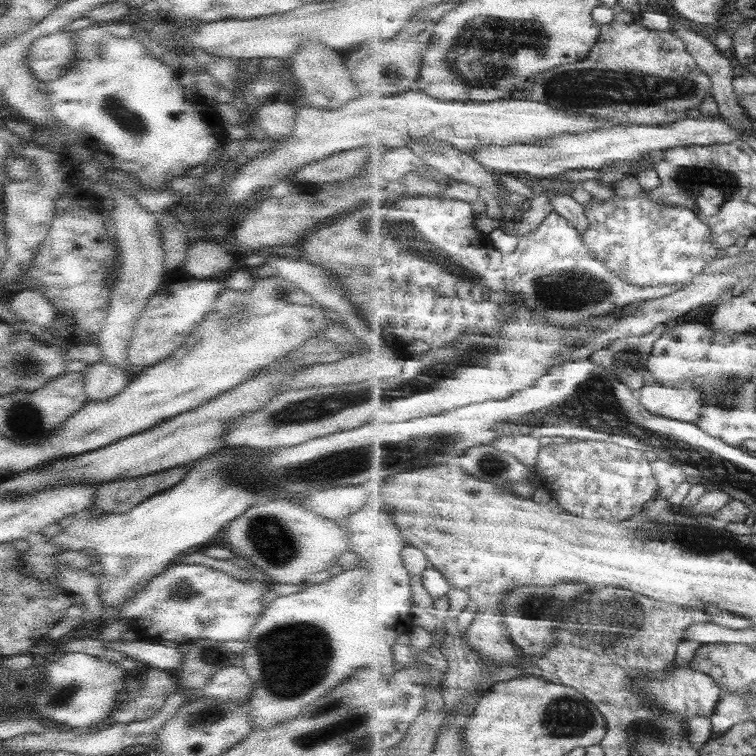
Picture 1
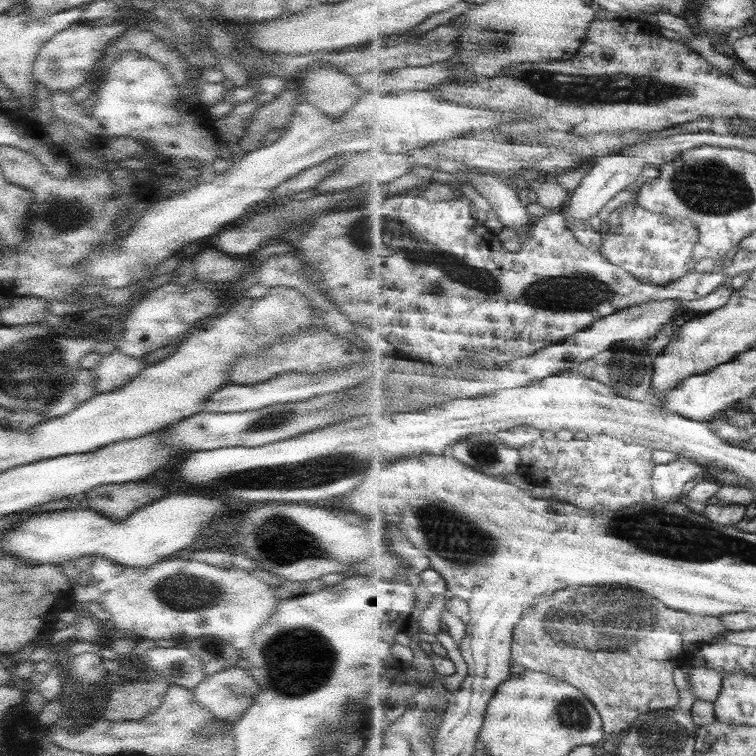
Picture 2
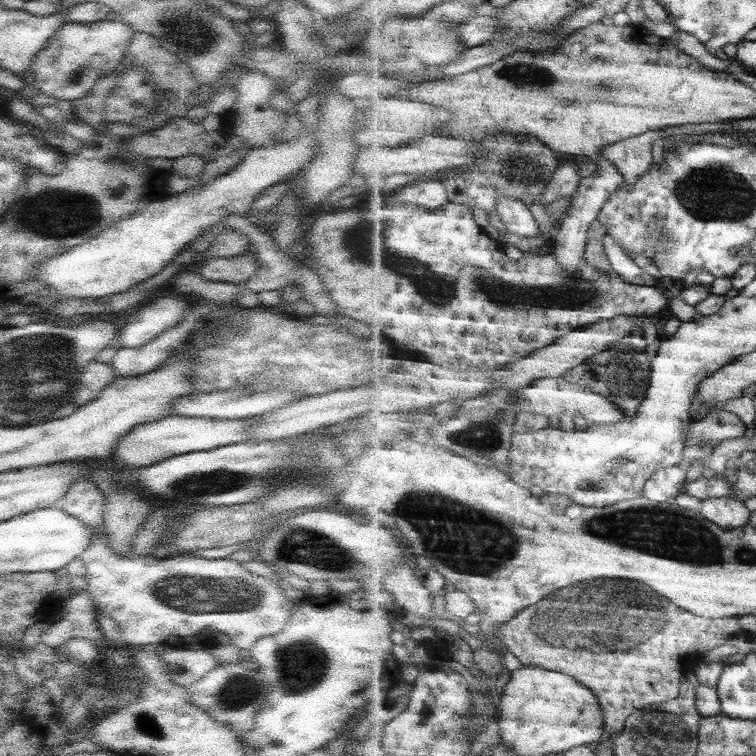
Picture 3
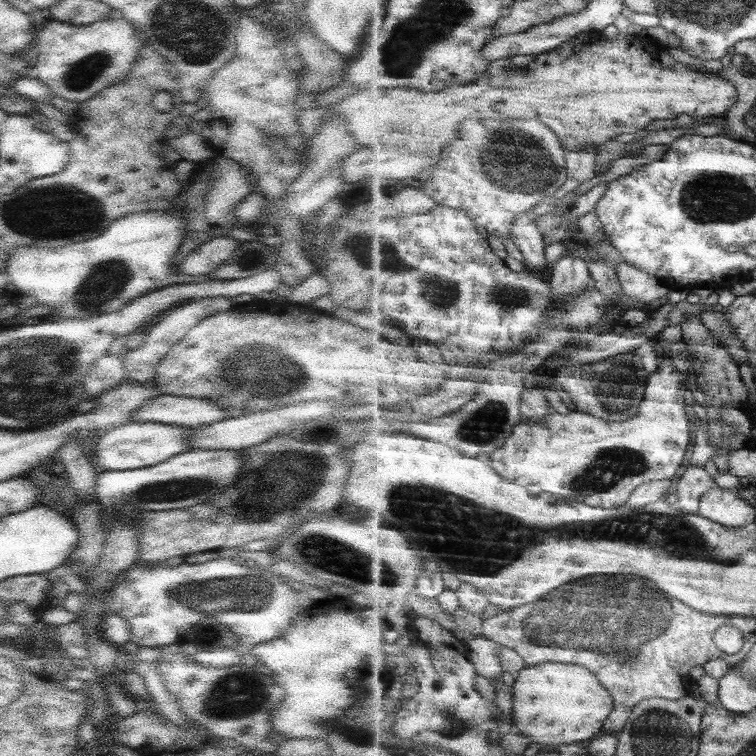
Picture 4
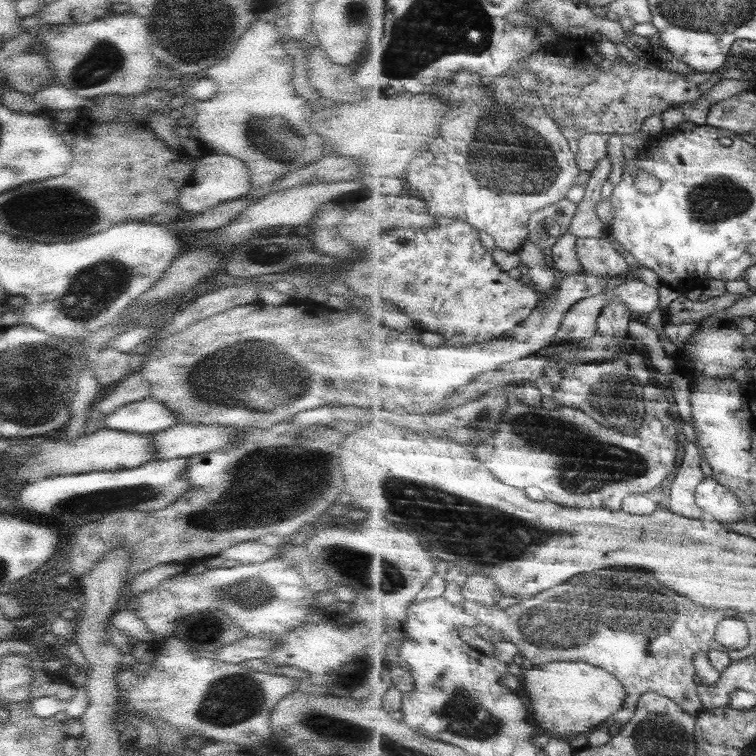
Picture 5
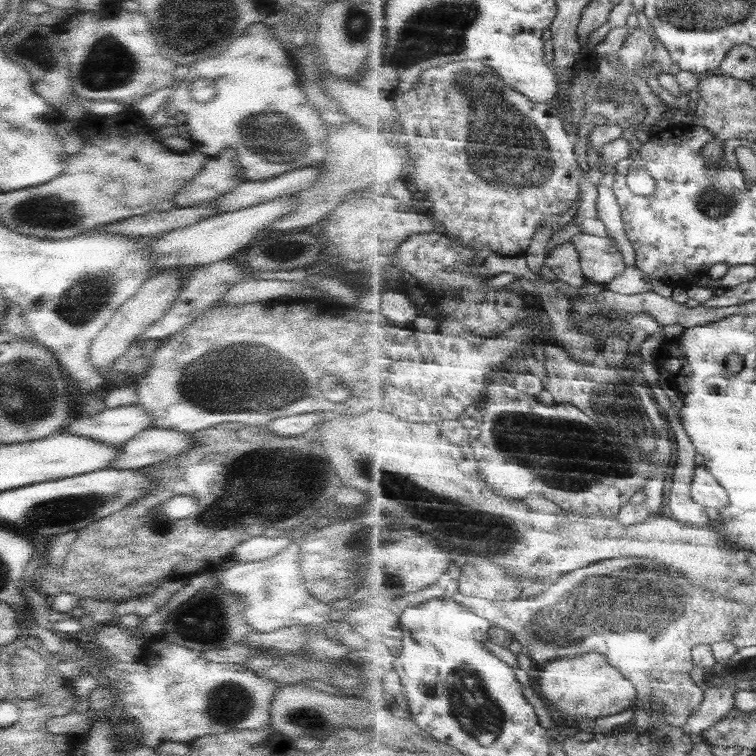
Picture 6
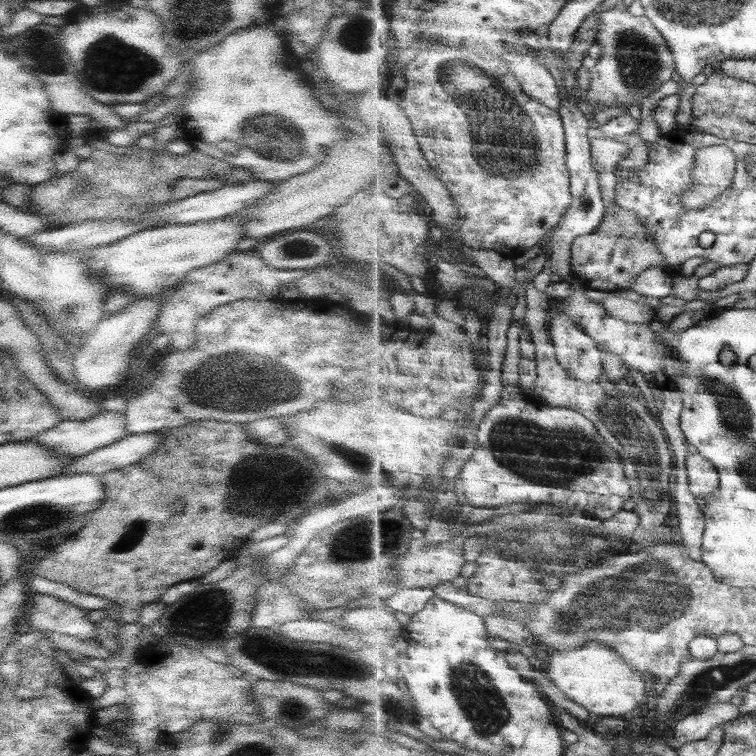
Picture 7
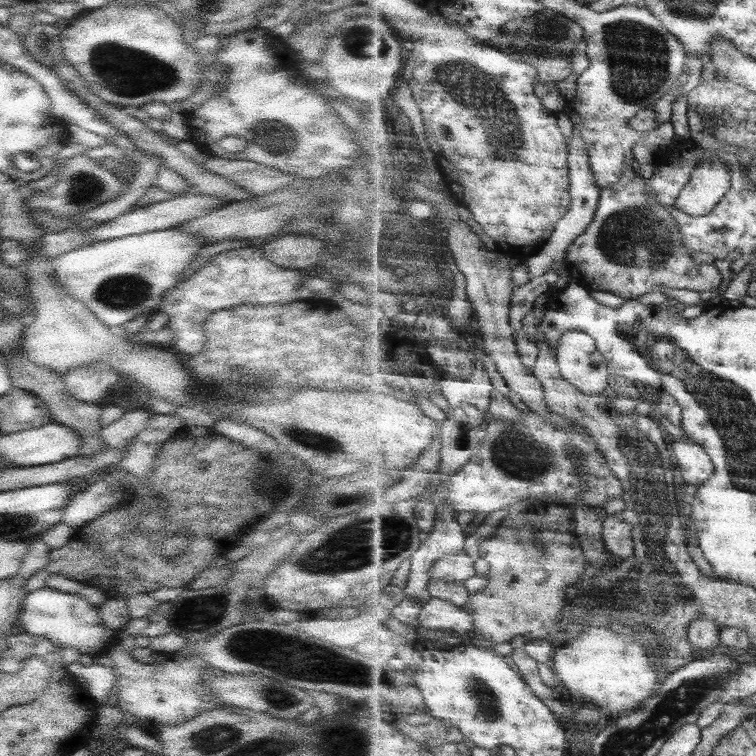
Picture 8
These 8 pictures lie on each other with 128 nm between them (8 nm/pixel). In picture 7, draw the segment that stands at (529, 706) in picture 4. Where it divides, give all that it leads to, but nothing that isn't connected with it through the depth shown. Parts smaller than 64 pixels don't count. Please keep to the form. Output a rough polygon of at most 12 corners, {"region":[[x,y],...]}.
{"region":[[591,640],[548,655],[573,703],[618,717],[645,699],[643,675]]}

